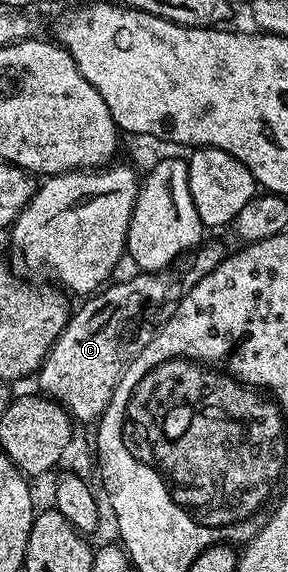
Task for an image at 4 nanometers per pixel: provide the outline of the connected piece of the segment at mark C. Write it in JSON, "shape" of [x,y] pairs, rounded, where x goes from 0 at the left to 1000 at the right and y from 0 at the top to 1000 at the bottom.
{"shape":[[[712,425],[667,446],[604,456],[590,469],[552,477],[479,476],[479,484],[420,491],[410,498],[382,497],[313,517],[299,524],[309,528],[243,552],[226,577],[174,607],[156,633],[128,647],[122,668],[142,678],[132,682],[201,701],[257,738],[333,738],[385,705],[385,691],[441,640],[472,628],[483,614],[497,614],[497,607],[510,607],[510,600],[524,600],[580,558],[608,551],[649,509],[663,509],[705,481],[733,481],[785,448],[788,435],[774,430]]]}

